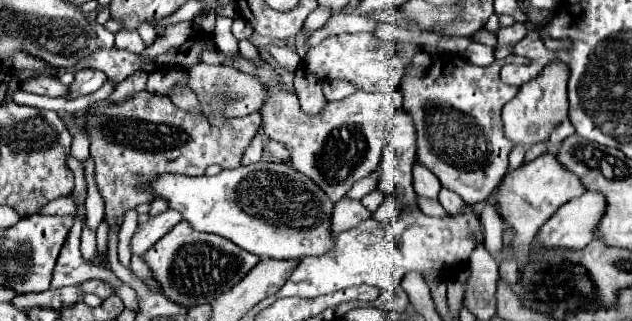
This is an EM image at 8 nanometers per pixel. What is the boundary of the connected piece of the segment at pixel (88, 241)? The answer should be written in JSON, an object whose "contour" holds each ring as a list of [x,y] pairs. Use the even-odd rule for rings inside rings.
{"contour":[[[87,227],[83,229],[83,235],[81,235],[81,251],[83,251],[85,261],[93,263],[93,259],[97,255],[97,243],[95,243],[95,233],[89,231]]]}

